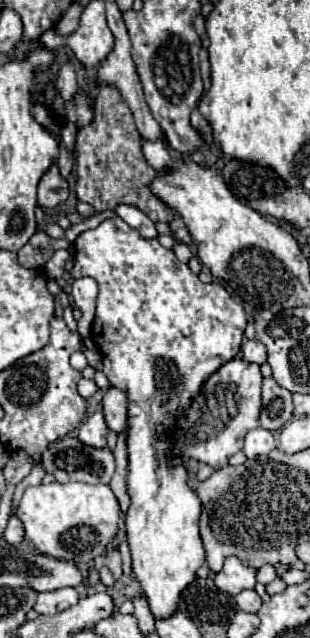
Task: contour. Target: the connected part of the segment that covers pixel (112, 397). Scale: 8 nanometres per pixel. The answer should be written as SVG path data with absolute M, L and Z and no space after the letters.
M111 386L103 396L103 412L109 430L121 432L127 424L127 392Z

